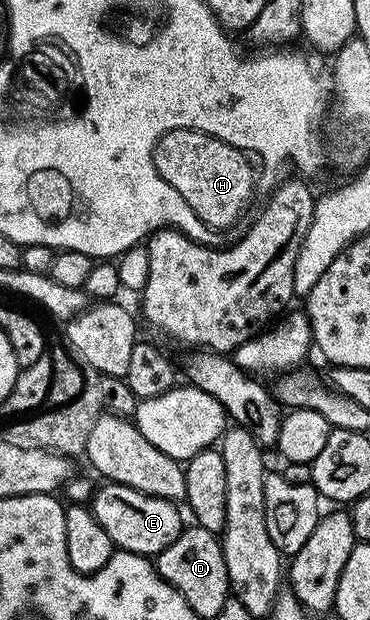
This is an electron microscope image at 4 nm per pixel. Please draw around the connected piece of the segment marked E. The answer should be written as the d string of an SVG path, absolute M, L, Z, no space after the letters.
M108 482L95 491L90 501L92 514L102 524L106 536L110 536L116 550L125 550L145 556L161 554L170 548L186 529L186 521L180 515L181 507L165 498L155 498L117 482Z

